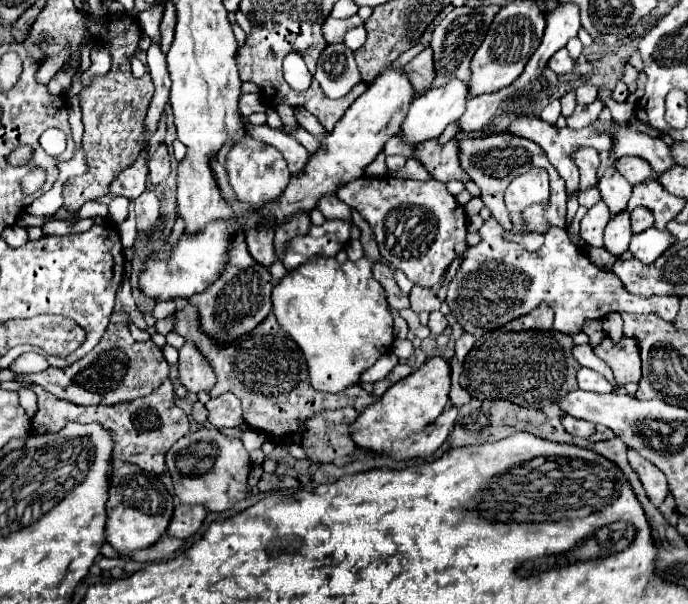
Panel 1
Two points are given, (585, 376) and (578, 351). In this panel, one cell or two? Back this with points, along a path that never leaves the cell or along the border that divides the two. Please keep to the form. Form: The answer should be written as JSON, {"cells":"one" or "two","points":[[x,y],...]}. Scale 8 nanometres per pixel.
{"cells":"two","points":[[582,367],[598,372],[610,384],[617,387]]}

